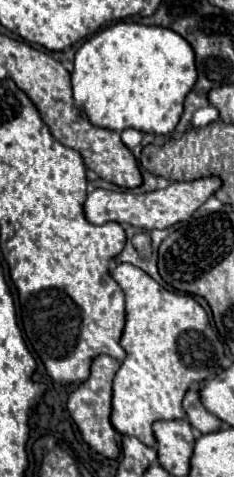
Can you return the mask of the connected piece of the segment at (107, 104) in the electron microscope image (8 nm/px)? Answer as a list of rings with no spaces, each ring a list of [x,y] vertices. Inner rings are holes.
[[[115,22],[103,28],[99,34],[91,36],[75,52],[75,68],[71,72],[75,106],[89,118],[91,124],[123,132],[125,128],[135,128],[149,134],[169,134],[179,124],[183,114],[183,104],[187,94],[197,82],[195,52],[177,32],[159,26],[145,26],[137,22]]]

